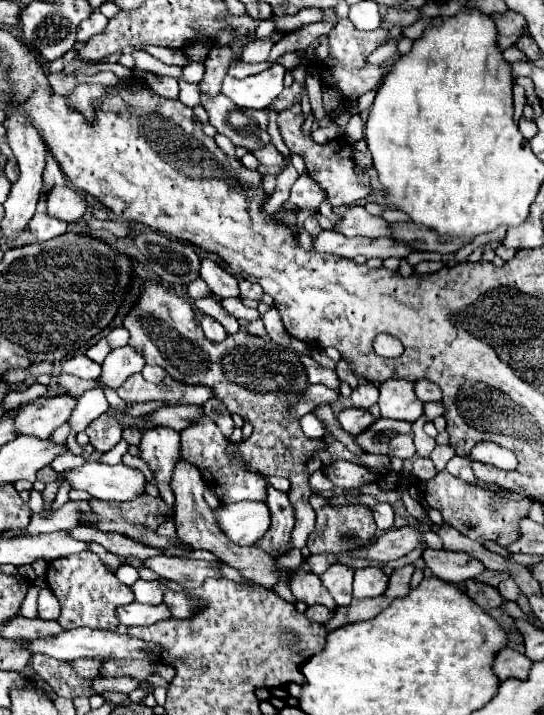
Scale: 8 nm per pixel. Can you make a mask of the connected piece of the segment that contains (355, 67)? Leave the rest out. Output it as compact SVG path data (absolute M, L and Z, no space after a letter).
M333 8L323 10L323 22L333 22L333 28L327 34L327 38L329 38L329 60L333 60L333 66L321 68L321 82L325 86L331 86L335 92L339 92L343 102L357 100L361 94L379 88L379 84L385 76L383 64L369 64L367 58L379 46L393 42L393 38L389 36L389 30L385 30L385 28L375 28L369 32L357 30L349 18L337 18Z

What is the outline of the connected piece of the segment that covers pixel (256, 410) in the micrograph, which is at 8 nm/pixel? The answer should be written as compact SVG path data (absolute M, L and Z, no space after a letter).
M149 280L141 284L141 294L129 314L123 318L123 326L129 330L129 346L133 346L147 364L165 368L177 382L183 384L207 384L215 390L215 396L223 400L229 412L239 414L253 424L251 438L232 443L231 456L239 456L247 470L263 476L285 476L291 480L289 498L295 508L295 528L291 532L289 546L303 548L307 536L315 526L315 512L309 504L311 488L305 472L307 458L321 448L327 448L323 440L309 440L301 432L299 422L287 416L291 404L295 404L307 386L307 374L297 356L285 352L269 338L251 336L239 330L227 336L223 344L215 344L205 338L201 326L195 324L191 304L179 296L173 296L161 284Z

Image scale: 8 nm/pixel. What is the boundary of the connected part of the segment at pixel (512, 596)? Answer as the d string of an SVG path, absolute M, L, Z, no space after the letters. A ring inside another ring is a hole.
M513 580L501 582L501 584L497 586L497 590L499 590L499 594L501 594L505 600L513 600L513 602L517 602L517 598L519 598L519 594L521 594L519 586L517 586Z

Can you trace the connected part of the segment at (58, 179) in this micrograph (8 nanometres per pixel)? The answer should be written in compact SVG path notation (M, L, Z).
M47 154L47 166L45 166L45 172L43 172L43 190L41 192L47 192L49 188L53 188L55 184L65 184L65 176L59 168L59 164L55 162L55 158L51 154Z

